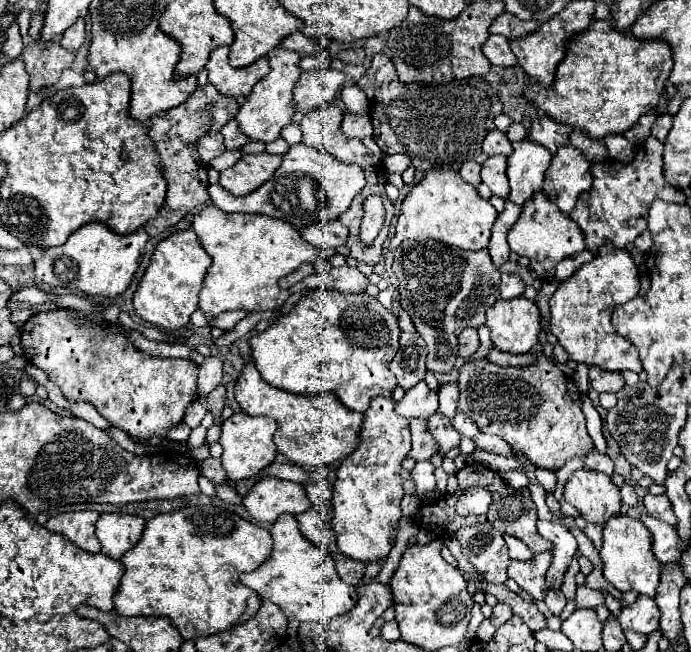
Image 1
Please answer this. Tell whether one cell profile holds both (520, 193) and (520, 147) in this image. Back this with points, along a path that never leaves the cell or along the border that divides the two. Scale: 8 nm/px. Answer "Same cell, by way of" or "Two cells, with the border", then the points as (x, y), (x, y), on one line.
Same cell, by way of (519, 192)

